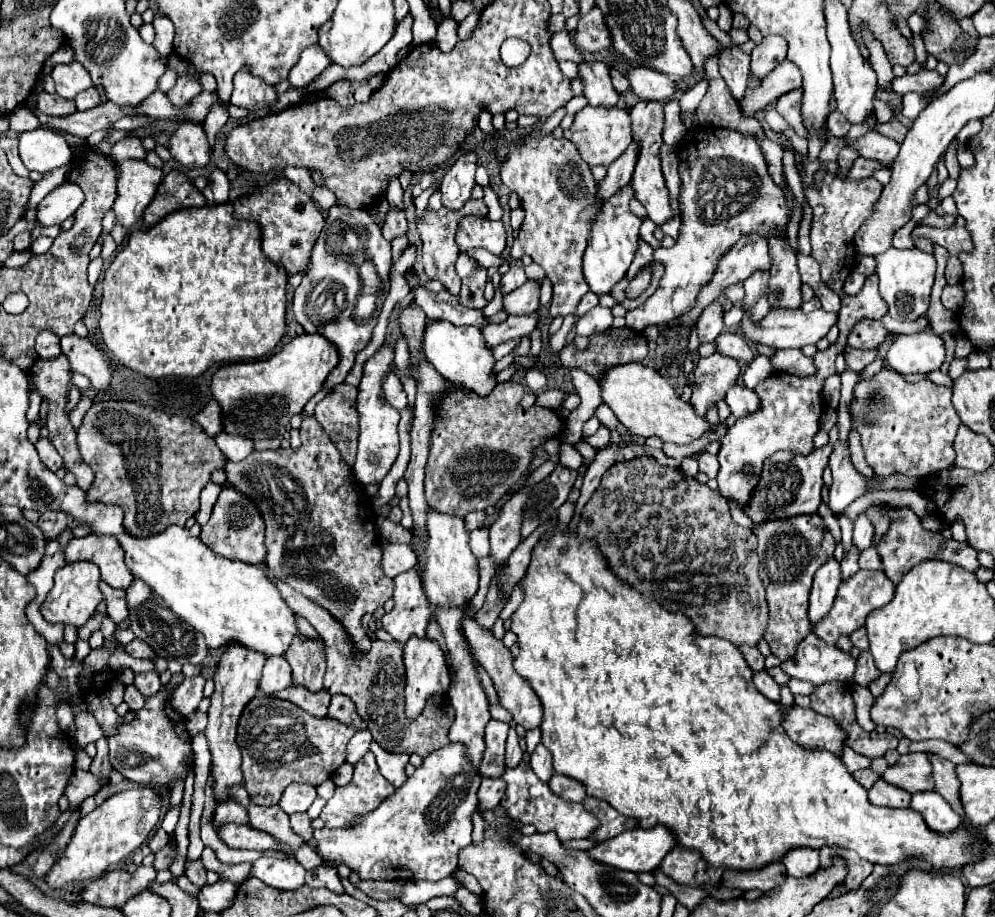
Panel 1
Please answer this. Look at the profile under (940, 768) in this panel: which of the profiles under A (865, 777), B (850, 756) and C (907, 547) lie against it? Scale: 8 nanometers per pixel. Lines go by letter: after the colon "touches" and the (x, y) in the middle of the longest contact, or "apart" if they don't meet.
A: apart
B: apart
C: apart

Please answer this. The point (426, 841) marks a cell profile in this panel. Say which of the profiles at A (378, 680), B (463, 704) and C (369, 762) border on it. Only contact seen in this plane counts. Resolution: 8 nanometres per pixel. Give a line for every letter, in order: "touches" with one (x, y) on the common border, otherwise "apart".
A: touches (437, 749)
B: touches (465, 755)
C: touches (375, 807)

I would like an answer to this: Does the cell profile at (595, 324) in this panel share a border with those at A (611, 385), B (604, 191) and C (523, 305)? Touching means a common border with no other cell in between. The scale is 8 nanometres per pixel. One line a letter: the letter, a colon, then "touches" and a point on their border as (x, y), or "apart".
A: apart
B: apart
C: apart

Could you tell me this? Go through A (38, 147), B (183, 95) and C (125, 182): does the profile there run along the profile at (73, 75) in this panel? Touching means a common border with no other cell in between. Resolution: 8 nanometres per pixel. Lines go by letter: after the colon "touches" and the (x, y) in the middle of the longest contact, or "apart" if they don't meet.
A: apart
B: apart
C: apart

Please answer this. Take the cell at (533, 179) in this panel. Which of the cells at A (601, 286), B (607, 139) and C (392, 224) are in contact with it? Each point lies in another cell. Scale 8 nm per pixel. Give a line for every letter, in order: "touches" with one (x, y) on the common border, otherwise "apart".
A: touches (587, 245)
B: touches (579, 153)
C: apart

